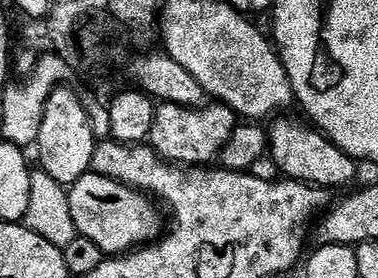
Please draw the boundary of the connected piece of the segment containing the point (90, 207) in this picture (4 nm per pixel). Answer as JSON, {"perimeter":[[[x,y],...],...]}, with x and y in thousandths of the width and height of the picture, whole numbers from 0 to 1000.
{"perimeter":[[[243,619],[217,633],[201,662],[180,673],[177,687],[188,784],[206,845],[262,878],[262,892],[280,921],[344,910],[354,892],[397,881],[429,853],[429,759],[418,730],[392,698],[349,683],[320,655]]]}

